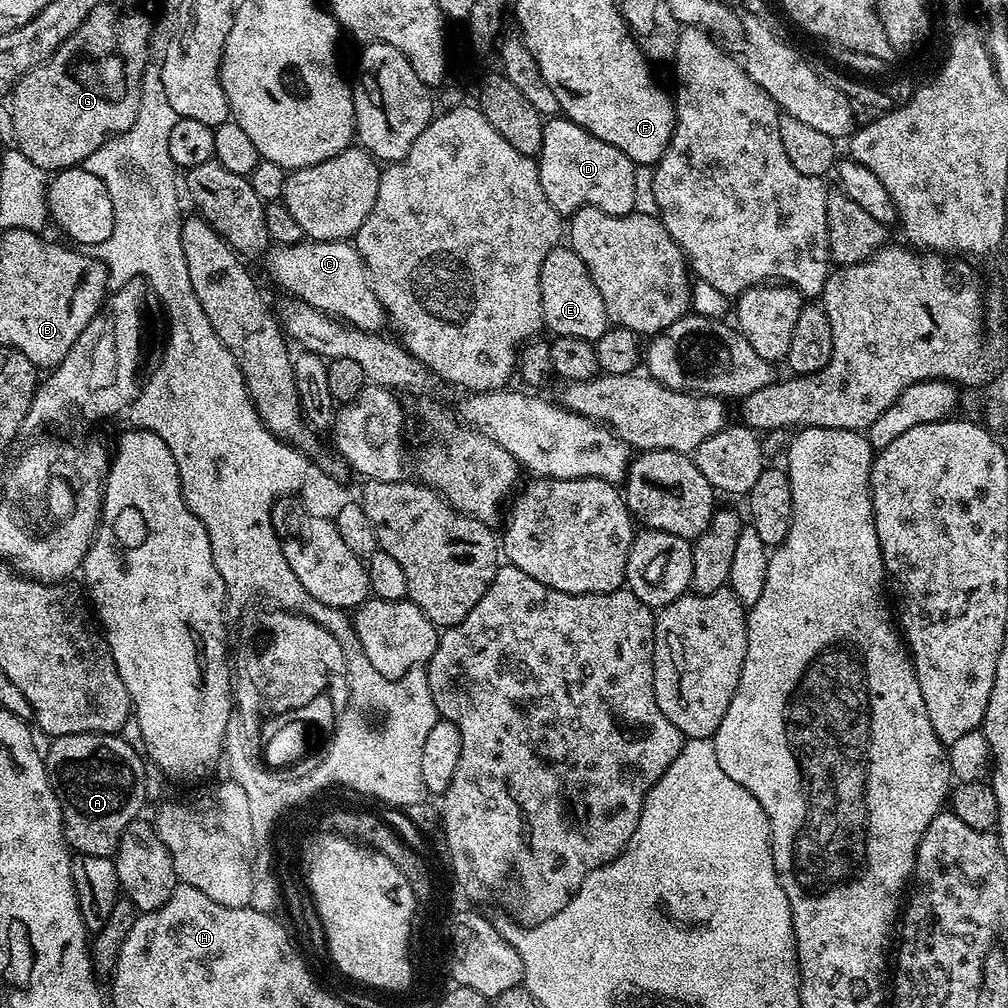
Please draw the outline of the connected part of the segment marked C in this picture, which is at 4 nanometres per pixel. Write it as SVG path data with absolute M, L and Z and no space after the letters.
M313 240L303 243L273 247L266 256L269 274L289 292L289 297L306 302L351 328L379 333L380 327L386 324L384 308L368 281L368 267L355 247L347 240Z

